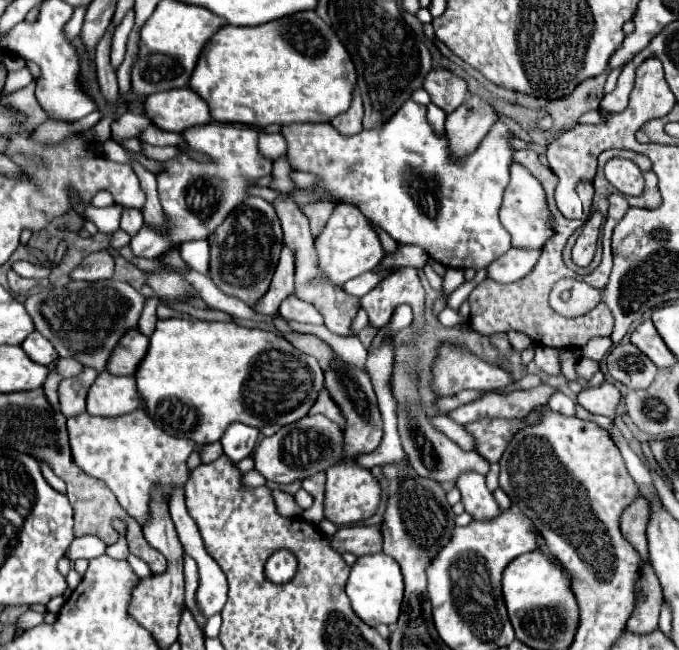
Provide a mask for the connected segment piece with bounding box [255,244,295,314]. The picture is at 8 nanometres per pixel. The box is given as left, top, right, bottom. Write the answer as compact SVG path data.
M283 244L281 258L279 258L277 270L273 274L273 282L269 286L269 292L265 294L265 298L261 298L261 302L255 306L255 310L261 314L277 314L279 304L287 296L291 296L295 290L293 278L295 278L295 250L289 248L287 244Z

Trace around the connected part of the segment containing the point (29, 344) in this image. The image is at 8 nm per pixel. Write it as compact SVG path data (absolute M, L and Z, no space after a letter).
M37 330L25 338L21 348L37 364L49 364L49 362L53 362L57 358L57 352L55 352L53 344L47 338L43 338Z

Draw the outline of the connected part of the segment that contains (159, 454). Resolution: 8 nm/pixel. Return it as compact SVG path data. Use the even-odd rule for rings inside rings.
M141 408L115 418L89 416L85 412L67 420L67 432L73 462L85 474L107 482L123 510L139 526L147 526L149 522L149 506L153 500L155 486L159 488L161 496L169 502L173 490L183 488L191 476L187 458L193 452L195 442L189 438L185 440L165 434Z

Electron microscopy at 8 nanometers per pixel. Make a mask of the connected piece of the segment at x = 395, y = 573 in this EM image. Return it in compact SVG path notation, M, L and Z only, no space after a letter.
M373 554L373 556L361 556L351 566L351 574L345 586L345 592L351 600L353 612L371 628L377 628L379 624L395 624L401 610L401 598L403 598L403 578L397 562L389 558L387 554Z

